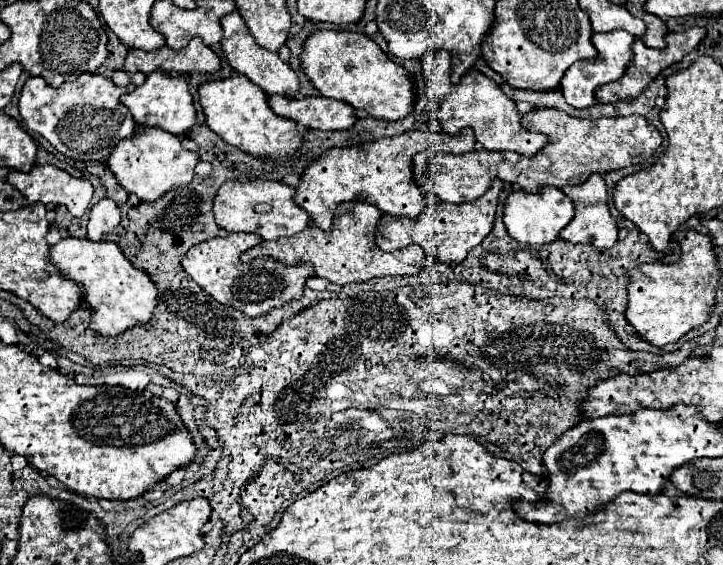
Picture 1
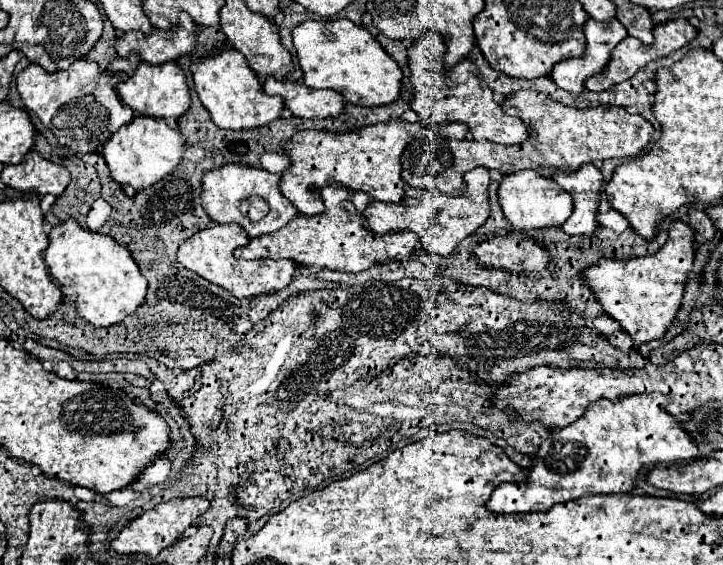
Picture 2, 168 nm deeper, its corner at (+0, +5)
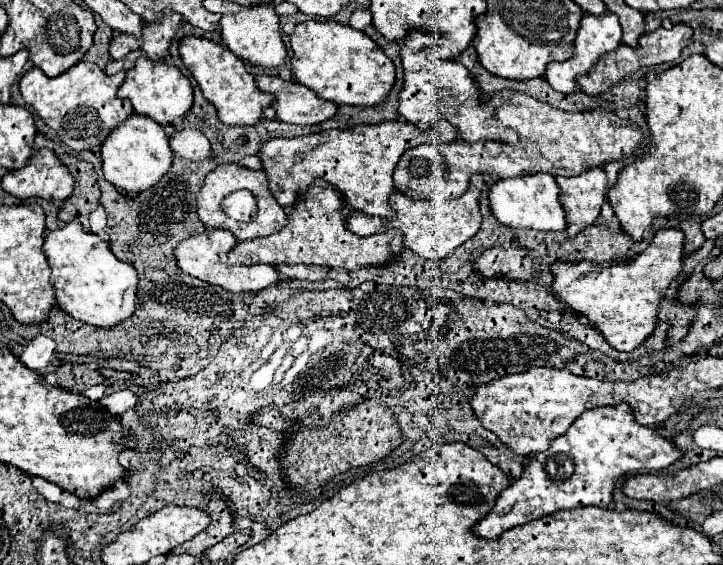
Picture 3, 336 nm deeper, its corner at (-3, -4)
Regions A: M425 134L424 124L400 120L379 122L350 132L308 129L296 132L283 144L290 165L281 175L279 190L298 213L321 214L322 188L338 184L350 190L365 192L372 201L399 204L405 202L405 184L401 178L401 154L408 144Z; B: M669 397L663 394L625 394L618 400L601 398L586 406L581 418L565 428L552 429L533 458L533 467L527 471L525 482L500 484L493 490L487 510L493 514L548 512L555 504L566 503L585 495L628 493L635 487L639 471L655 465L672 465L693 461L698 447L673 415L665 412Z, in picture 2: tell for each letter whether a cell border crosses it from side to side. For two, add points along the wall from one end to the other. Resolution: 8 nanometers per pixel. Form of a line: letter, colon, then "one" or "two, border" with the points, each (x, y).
A: one
B: one

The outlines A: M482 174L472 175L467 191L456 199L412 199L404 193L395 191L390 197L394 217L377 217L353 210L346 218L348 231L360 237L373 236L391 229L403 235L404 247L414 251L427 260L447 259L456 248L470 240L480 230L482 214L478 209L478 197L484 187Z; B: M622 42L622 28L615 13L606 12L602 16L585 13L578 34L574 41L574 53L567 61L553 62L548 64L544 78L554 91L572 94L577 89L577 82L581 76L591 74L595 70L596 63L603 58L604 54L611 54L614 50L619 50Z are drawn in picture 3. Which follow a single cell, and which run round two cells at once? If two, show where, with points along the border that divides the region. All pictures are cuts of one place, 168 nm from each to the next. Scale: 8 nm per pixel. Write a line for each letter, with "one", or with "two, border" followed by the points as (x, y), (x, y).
A: one
B: one

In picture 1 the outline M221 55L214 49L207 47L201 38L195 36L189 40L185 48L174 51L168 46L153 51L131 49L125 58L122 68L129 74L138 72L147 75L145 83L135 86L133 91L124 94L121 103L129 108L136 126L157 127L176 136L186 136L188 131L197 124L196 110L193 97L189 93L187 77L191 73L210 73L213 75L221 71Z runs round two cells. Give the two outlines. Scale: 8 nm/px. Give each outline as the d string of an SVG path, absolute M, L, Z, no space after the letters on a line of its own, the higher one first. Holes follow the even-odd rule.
M195 36L185 48L174 51L168 46L153 51L131 49L122 68L129 74L138 72L150 75L156 71L165 74L180 74L188 77L191 73L210 73L221 71L221 55L207 47L201 38Z
M156 71L147 75L142 85L135 86L133 91L124 94L121 103L129 108L136 126L157 127L176 136L186 136L188 131L197 124L193 97L189 93L187 77L180 74L165 74Z

